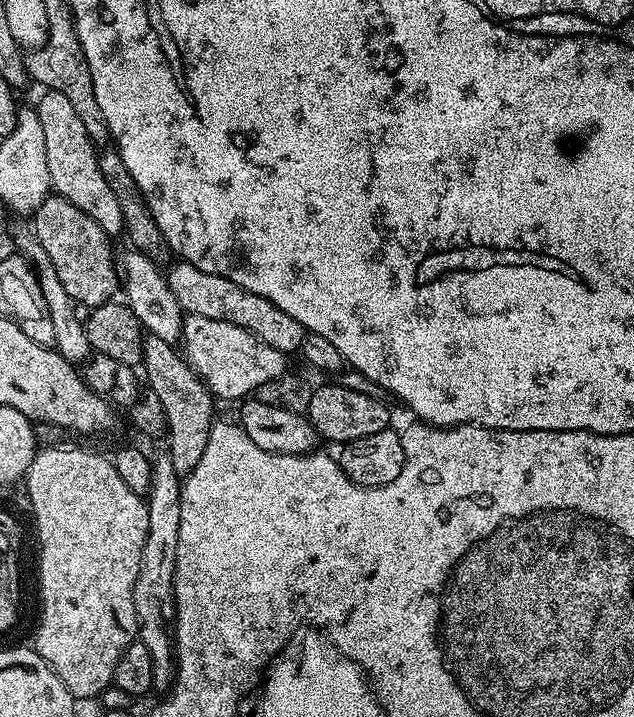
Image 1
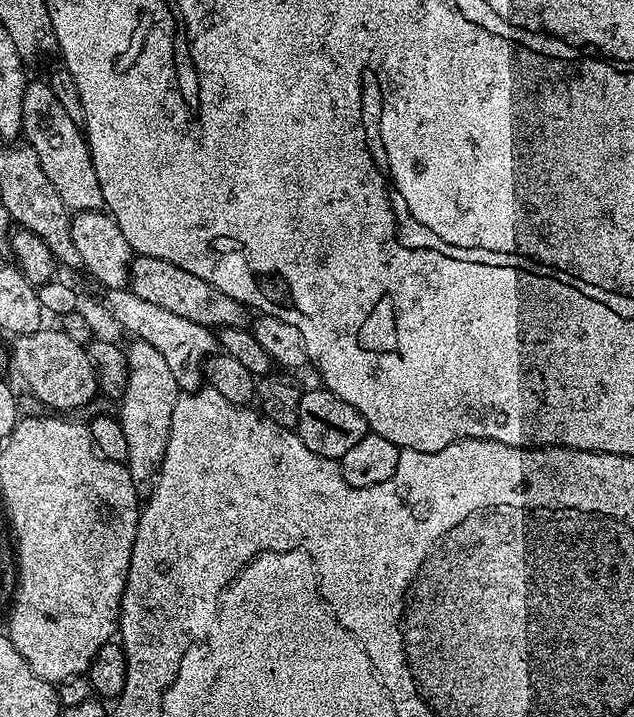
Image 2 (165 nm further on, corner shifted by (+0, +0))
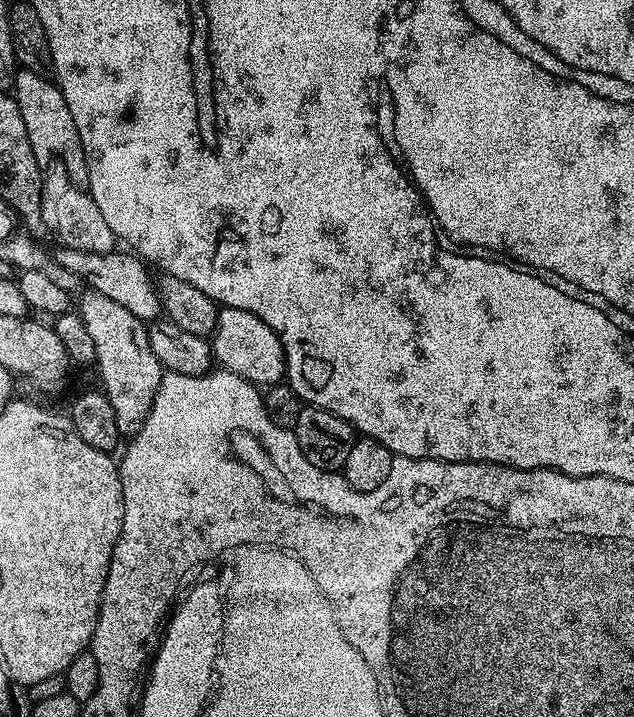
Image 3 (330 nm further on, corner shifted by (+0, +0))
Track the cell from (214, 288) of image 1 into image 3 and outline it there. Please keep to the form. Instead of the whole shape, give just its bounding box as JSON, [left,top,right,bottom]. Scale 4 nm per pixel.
[54,246,161,322]

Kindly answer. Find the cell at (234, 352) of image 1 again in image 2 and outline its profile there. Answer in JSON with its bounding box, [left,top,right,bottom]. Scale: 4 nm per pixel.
[106,287,218,393]

